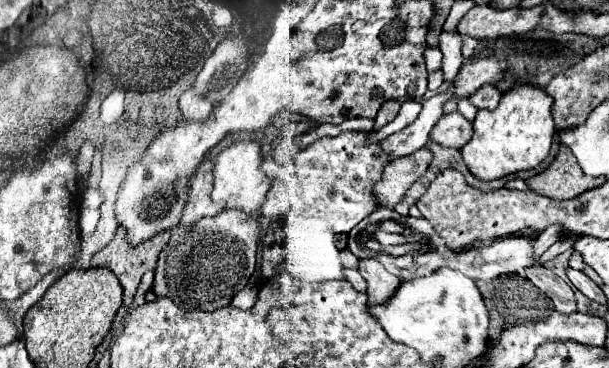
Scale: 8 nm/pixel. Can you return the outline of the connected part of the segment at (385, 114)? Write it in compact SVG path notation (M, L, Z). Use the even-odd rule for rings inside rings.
M388 100L388 102L384 102L382 108L378 110L378 116L374 118L376 128L382 128L382 126L386 126L388 122L392 122L392 120L396 118L398 110L400 110L400 102L396 102L396 100Z

